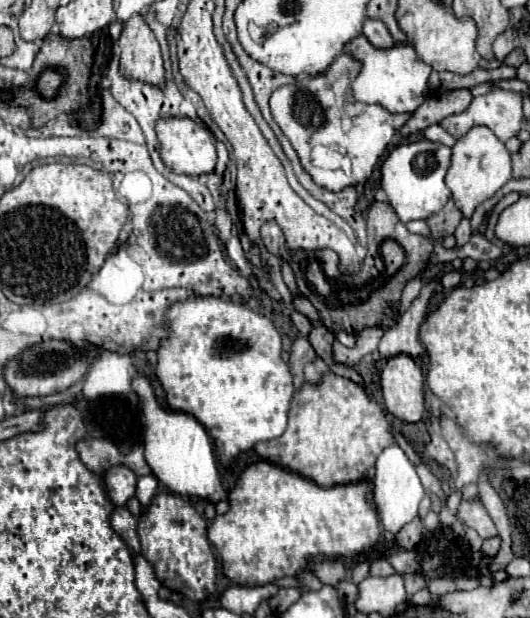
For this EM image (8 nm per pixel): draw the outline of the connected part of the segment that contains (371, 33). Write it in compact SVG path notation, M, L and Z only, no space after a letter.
M367 19L363 23L363 35L369 39L371 45L379 47L379 49L387 49L387 47L393 47L395 41L389 33L389 29L385 27L383 21L375 21L375 19Z

